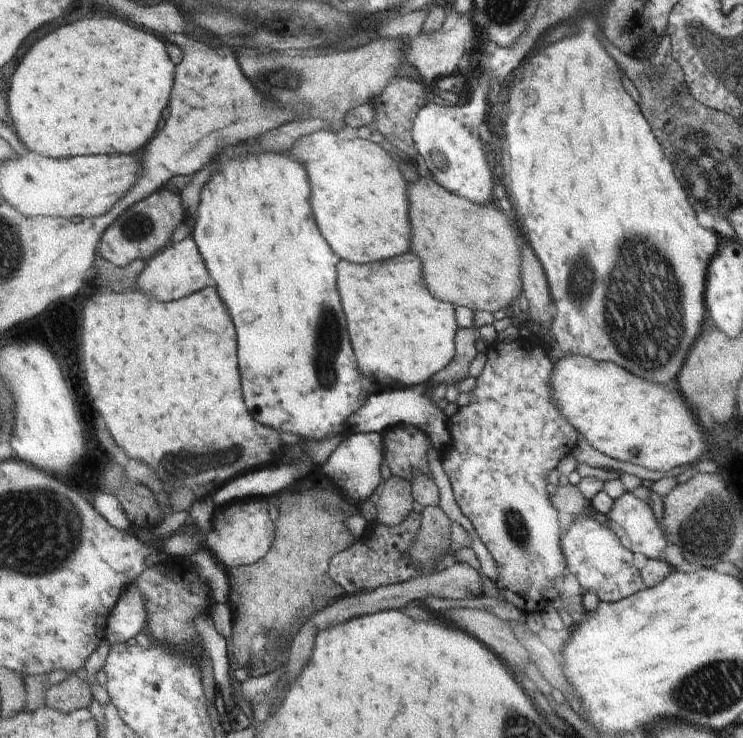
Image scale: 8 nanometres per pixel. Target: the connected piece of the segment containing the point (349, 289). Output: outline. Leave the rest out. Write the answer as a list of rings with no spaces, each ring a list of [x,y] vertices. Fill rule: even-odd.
[[[409,252],[409,254],[405,253],[403,256],[397,256],[397,258],[365,264],[355,264],[351,261],[341,259],[338,268],[339,294],[343,296],[343,306],[348,320],[348,328],[351,328],[350,337],[358,358],[358,366],[361,368],[363,375],[367,376],[367,378],[371,378],[375,384],[379,382],[387,382],[393,389],[409,388],[431,380],[439,371],[448,367],[448,364],[455,358],[455,337],[460,328],[456,317],[456,306],[439,299],[434,293],[427,290],[427,284],[425,284],[425,280],[423,280],[423,264],[421,264],[421,259],[418,256]]]

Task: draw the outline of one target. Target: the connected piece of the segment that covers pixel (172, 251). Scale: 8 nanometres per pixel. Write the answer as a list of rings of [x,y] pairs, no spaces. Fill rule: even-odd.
[[[190,235],[180,243],[170,244],[148,261],[145,270],[139,275],[136,290],[168,303],[191,296],[207,286],[216,286],[216,282],[203,260],[198,244]]]

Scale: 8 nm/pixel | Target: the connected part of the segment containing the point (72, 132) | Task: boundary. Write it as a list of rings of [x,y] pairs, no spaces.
[[[115,16],[83,19],[59,26],[31,48],[15,69],[8,92],[11,127],[25,147],[50,159],[133,155],[141,154],[155,138],[161,114],[170,106],[178,69],[171,60],[167,41],[128,23]]]

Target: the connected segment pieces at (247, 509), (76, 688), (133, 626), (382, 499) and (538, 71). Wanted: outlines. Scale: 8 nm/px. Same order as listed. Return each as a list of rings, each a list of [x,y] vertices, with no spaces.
[[[247,499],[215,508],[210,513],[213,530],[208,534],[206,547],[227,568],[244,567],[255,564],[267,556],[276,537],[276,522],[269,516],[269,504],[263,499]]]
[[[75,674],[58,685],[45,687],[41,700],[62,713],[89,709],[94,701],[91,686]]]
[[[136,584],[125,590],[118,606],[107,619],[106,638],[110,645],[129,642],[147,629],[146,608]]]
[[[393,475],[388,479],[379,494],[376,521],[391,527],[401,524],[413,510],[412,490],[412,482],[403,477]]]
[[[594,12],[591,14],[591,18],[578,20],[577,34],[575,32],[563,38],[563,42],[558,41],[543,48],[539,54],[521,63],[509,80],[511,116],[504,118],[504,121],[507,120],[504,130],[506,138],[509,138],[509,154],[511,154],[511,174],[506,174],[507,182],[509,176],[513,178],[511,186],[507,189],[511,194],[513,206],[517,208],[519,216],[523,216],[521,229],[524,238],[530,243],[546,270],[553,303],[557,308],[551,330],[564,354],[591,357],[599,362],[613,360],[619,366],[649,382],[667,384],[669,380],[675,378],[677,370],[685,360],[687,348],[699,336],[706,307],[706,304],[703,304],[703,290],[707,287],[708,265],[717,250],[717,235],[713,234],[713,231],[703,230],[695,222],[695,212],[691,210],[679,182],[675,180],[671,164],[663,156],[655,137],[651,136],[651,124],[641,114],[639,103],[631,98],[631,94],[623,86],[620,64],[609,56],[609,52],[603,48],[603,43],[599,40],[598,34],[602,28],[595,24],[594,14]]]

